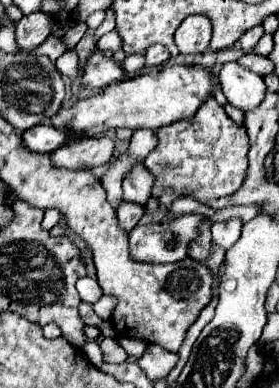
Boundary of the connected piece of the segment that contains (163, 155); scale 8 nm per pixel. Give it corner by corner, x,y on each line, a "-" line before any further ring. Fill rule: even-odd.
213,97
191,119
159,127
155,129
155,135
157,147
145,157
143,163
155,177
151,193
157,197
161,207
153,212
146,211
139,225
161,222
167,215
167,207
177,197
191,195
205,203
209,199
231,195
239,189
247,171
247,131
245,127
235,125

